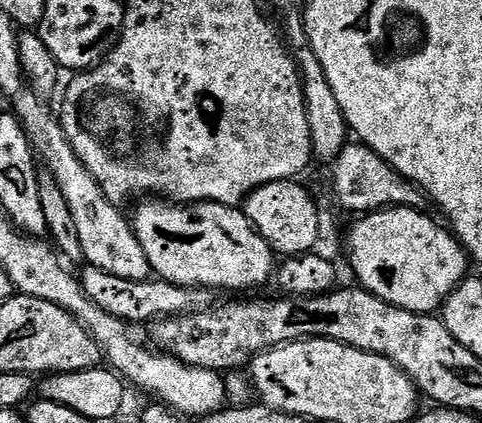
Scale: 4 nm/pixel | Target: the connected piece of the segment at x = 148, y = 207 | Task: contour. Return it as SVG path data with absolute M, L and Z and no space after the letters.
M146 199L135 213L132 224L151 270L173 285L217 289L254 289L276 273L276 254L254 230L241 208L211 201L167 203Z

